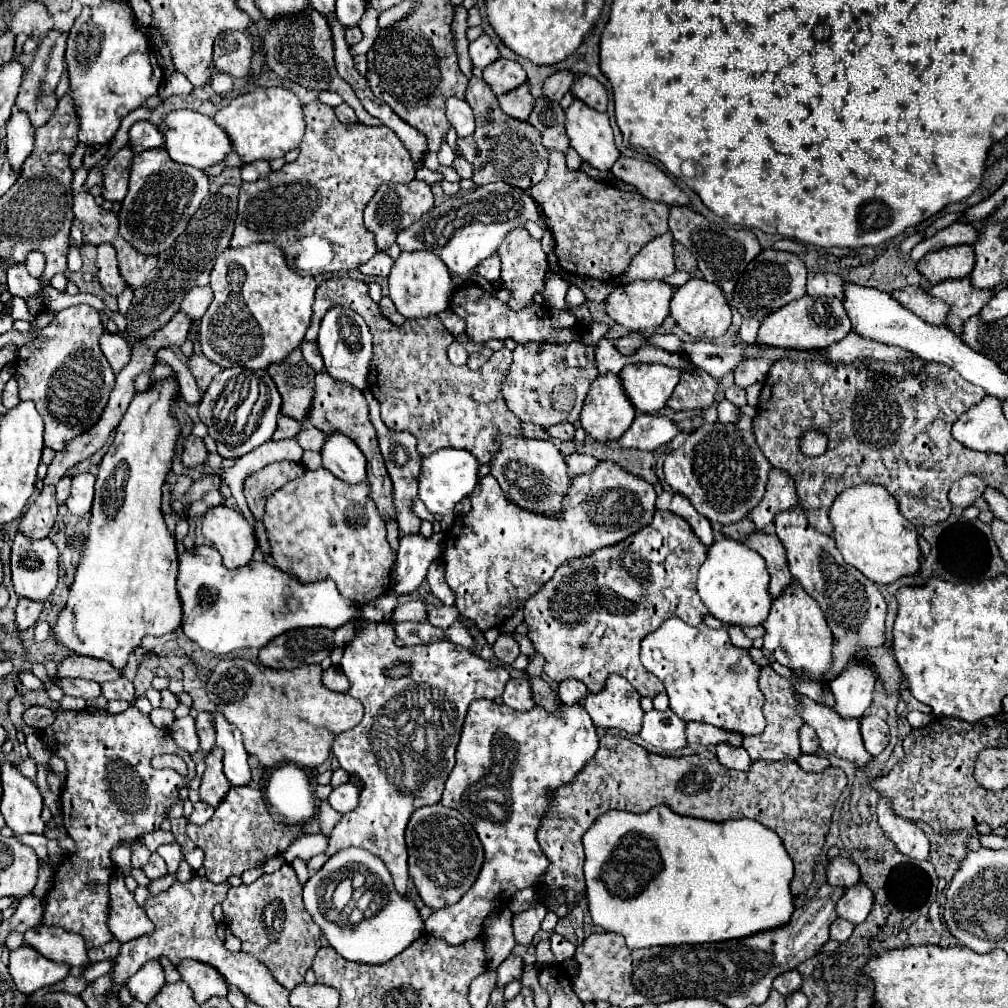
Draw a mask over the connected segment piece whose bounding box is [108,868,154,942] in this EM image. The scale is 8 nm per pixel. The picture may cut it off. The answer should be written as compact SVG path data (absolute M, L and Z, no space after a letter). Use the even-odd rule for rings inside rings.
M116 868L110 882L110 916L108 926L120 942L144 936L152 932L154 924L148 920L146 912L136 904L134 894L124 884L124 872Z

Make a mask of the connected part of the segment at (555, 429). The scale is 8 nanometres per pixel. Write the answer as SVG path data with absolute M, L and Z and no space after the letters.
M560 422L556 426L550 426L546 432L558 440L574 440L574 424L570 422Z

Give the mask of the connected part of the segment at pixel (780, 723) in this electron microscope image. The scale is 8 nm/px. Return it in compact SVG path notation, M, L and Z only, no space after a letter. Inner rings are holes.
M770 666L760 670L760 690L766 696L764 702L764 718L766 718L766 728L760 736L742 736L742 746L748 750L752 760L782 760L782 758L792 758L796 760L800 752L800 742L798 742L798 728L802 726L802 718L796 714L796 702L794 702L794 688L792 682L778 676Z

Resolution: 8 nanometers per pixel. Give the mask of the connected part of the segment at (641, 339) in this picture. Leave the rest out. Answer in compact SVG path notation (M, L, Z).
M642 332L626 334L626 336L622 336L620 340L614 342L614 346L616 346L622 354L626 354L626 356L634 354L634 352L636 352L638 348L642 348L644 344L646 344L646 334L642 334Z

